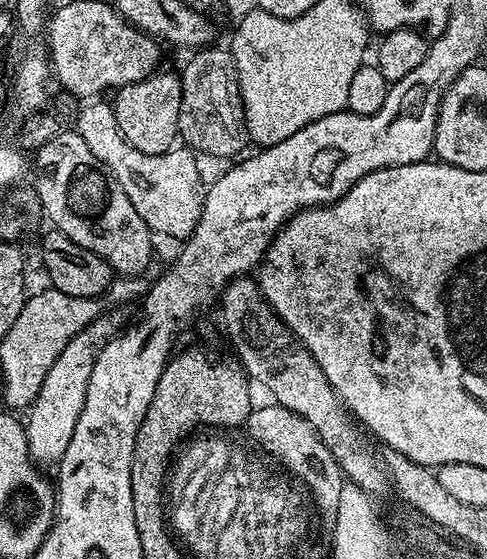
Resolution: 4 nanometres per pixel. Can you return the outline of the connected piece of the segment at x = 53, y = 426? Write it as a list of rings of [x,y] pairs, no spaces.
[[[114,308],[112,312],[102,312],[78,334],[69,340],[57,360],[49,368],[41,388],[29,407],[26,417],[25,430],[27,432],[28,451],[34,462],[57,463],[66,452],[70,438],[74,434],[74,427],[81,415],[82,405],[85,403],[86,388],[89,387],[90,374],[95,360],[106,342],[117,337],[127,325],[122,311]]]

